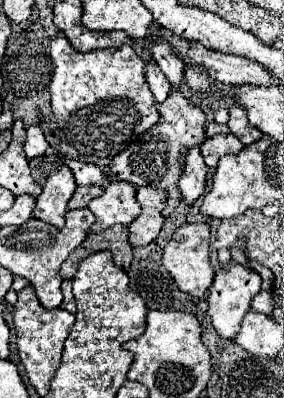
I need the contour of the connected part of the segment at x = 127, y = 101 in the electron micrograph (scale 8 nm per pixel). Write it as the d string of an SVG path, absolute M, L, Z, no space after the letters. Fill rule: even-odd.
M58 34L50 42L50 56L54 64L50 82L52 112L66 142L80 154L112 158L158 122L156 102L144 78L146 64L130 44L78 52L64 34Z

